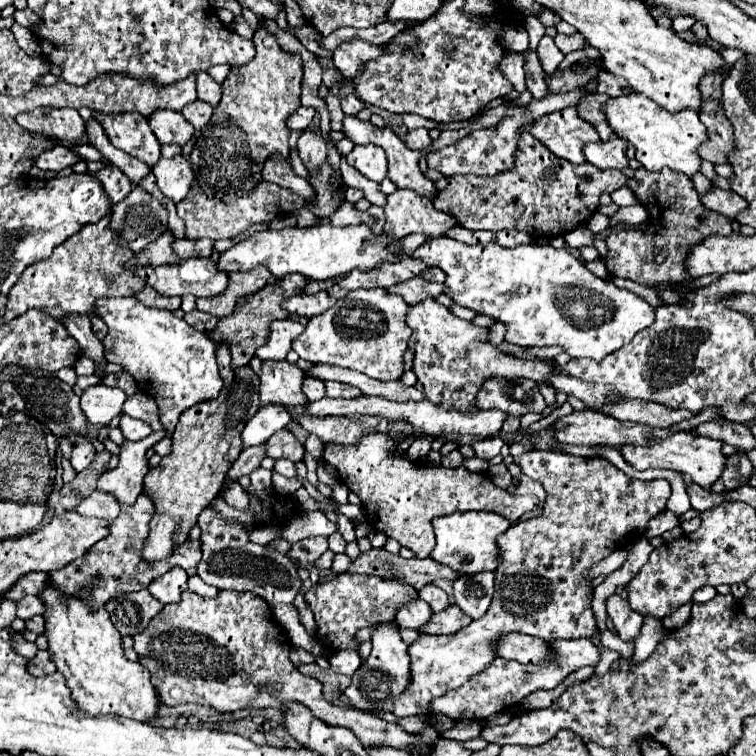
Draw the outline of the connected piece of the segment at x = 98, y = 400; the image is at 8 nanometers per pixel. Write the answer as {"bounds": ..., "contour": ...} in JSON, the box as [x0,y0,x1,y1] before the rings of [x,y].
{"bounds":[80,383,126,427],"contour":[[[102,383],[88,387],[80,397],[80,407],[88,421],[98,427],[106,427],[114,417],[122,413],[126,393],[118,387],[106,387]]]}

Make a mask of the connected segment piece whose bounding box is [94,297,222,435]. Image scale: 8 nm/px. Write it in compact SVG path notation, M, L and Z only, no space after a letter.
M120 297L120 299L100 299L96 301L96 317L100 317L108 325L108 335L104 337L104 357L108 363L122 365L134 379L142 379L142 389L156 399L160 407L160 423L170 435L178 423L178 417L188 407L202 403L206 399L216 399L222 389L222 377L216 365L216 345L208 341L208 335L190 327L184 319L178 319L172 311L152 309L140 303L136 297Z

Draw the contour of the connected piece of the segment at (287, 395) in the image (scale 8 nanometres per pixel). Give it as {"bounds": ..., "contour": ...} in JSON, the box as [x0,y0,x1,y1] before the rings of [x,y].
{"bounds":[260,361,304,405],"contour":[[[262,361],[260,373],[260,401],[264,405],[304,405],[302,393],[304,371],[288,361]]]}

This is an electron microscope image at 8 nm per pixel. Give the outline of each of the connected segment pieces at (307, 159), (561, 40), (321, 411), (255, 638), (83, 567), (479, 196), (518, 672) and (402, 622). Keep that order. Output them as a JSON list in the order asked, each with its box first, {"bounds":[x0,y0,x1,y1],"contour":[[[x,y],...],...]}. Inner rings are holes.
[{"bounds":[298,131,326,171],"contour":[[[302,131],[300,139],[298,139],[298,153],[300,153],[300,159],[304,161],[306,169],[316,171],[326,159],[324,137],[320,137],[320,133],[314,133],[314,131]]]},{"bounds":[554,33,584,53],"contour":[[[558,33],[556,39],[554,39],[554,43],[558,45],[560,51],[571,53],[576,51],[576,49],[584,47],[584,37],[580,33],[576,33],[576,35],[562,35],[562,33]]]},{"bounds":[308,395,508,437],"contour":[[[362,395],[358,399],[330,399],[324,397],[320,401],[308,403],[308,413],[316,417],[324,417],[324,415],[342,415],[342,417],[352,417],[352,415],[370,415],[370,417],[384,417],[388,421],[406,421],[410,425],[414,425],[416,431],[430,435],[430,437],[438,437],[442,433],[460,433],[460,435],[480,435],[480,437],[492,437],[502,429],[502,423],[506,421],[508,413],[500,413],[500,411],[478,411],[478,413],[464,413],[458,409],[444,409],[442,405],[434,405],[432,401],[424,399],[424,401],[406,401],[406,403],[396,403],[396,401],[388,401],[384,397],[368,397]]]},{"bounds":[132,591,432,755],"contour":[[[184,591],[180,603],[166,605],[162,613],[158,613],[148,627],[132,639],[138,661],[150,671],[152,685],[164,705],[200,703],[226,713],[244,707],[274,707],[282,711],[286,709],[286,703],[298,701],[324,723],[350,729],[362,745],[412,749],[416,755],[432,751],[418,735],[406,733],[396,723],[386,723],[372,713],[328,703],[322,697],[320,681],[298,673],[290,663],[288,653],[292,645],[284,635],[284,629],[276,623],[268,603],[254,593],[220,591],[218,597],[208,599],[192,591]],[[272,683],[282,683],[282,689],[258,689],[258,685]]]},{"bounds":[50,495,200,609],"contour":[[[140,495],[134,505],[122,505],[120,517],[110,525],[108,537],[100,539],[80,561],[72,561],[72,565],[66,565],[64,569],[58,569],[56,573],[50,573],[50,579],[54,581],[54,587],[58,591],[68,593],[70,597],[78,597],[84,603],[88,603],[92,609],[100,609],[106,605],[110,597],[116,593],[128,593],[128,591],[140,591],[146,589],[156,577],[164,575],[172,567],[184,569],[190,577],[196,575],[196,565],[200,561],[200,543],[198,541],[184,541],[174,549],[174,553],[162,561],[146,563],[142,559],[142,547],[148,537],[148,523],[154,515],[154,503]]]},{"bounds":[434,131,626,239],"contour":[[[528,131],[520,135],[518,149],[514,153],[514,167],[502,171],[494,177],[450,177],[450,183],[444,191],[440,191],[434,199],[434,207],[438,211],[454,215],[462,227],[466,229],[486,229],[486,231],[502,231],[502,229],[518,229],[526,231],[534,239],[538,237],[556,237],[564,235],[576,227],[588,223],[588,219],[598,209],[600,193],[616,191],[626,183],[626,175],[618,169],[598,169],[590,163],[572,165],[570,161],[560,161],[558,157],[548,159],[552,155],[540,141],[536,141]]]},{"bounds":[428,637,600,721],"contour":[[[580,637],[580,639],[572,639],[572,641],[550,641],[548,647],[550,647],[548,657],[544,661],[540,661],[540,665],[532,665],[532,669],[528,669],[528,665],[520,665],[520,663],[512,663],[512,661],[496,657],[492,661],[492,665],[488,665],[484,671],[470,677],[468,683],[434,699],[432,705],[428,707],[428,713],[430,715],[446,715],[452,721],[462,721],[462,719],[482,721],[482,719],[490,717],[492,713],[498,713],[506,707],[520,703],[526,695],[530,695],[538,689],[558,687],[570,673],[574,673],[586,665],[596,665],[600,661],[600,651],[588,637]]]},{"bounds":[396,599,432,629],"contour":[[[412,599],[408,601],[408,605],[402,605],[396,613],[396,625],[400,627],[410,627],[410,629],[418,629],[422,627],[432,615],[432,609],[420,599]]]}]

